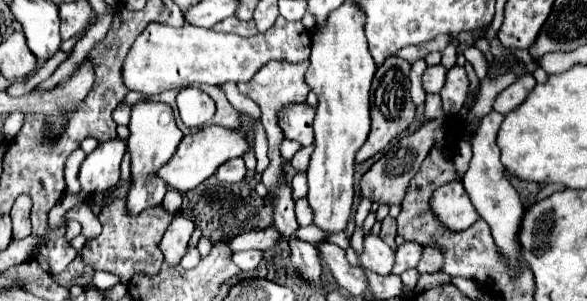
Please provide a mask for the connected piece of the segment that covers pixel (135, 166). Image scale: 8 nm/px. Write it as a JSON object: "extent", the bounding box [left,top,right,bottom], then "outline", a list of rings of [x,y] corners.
{"extent":[128,101,184,215],"outline":[[[138,101],[132,105],[130,115],[130,137],[128,137],[128,151],[132,155],[132,185],[128,191],[128,211],[132,215],[138,215],[140,211],[154,207],[162,203],[162,197],[166,195],[166,183],[156,175],[156,171],[170,161],[174,151],[178,149],[178,141],[184,137],[184,133],[176,127],[172,107],[162,101]]]}

